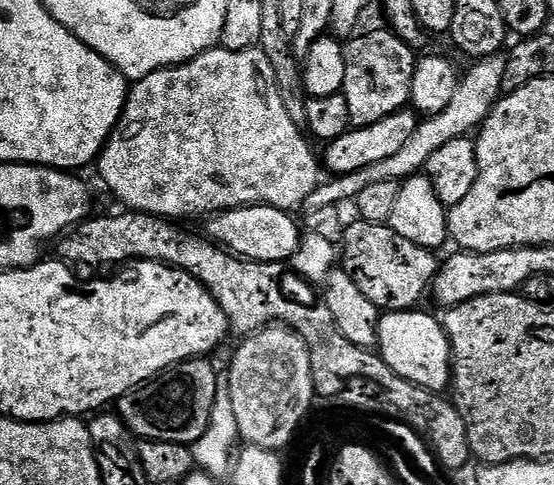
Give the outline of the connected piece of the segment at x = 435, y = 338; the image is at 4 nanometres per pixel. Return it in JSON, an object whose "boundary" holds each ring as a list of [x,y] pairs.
{"boundary":[[[385,312],[377,327],[377,348],[383,362],[405,380],[429,392],[444,393],[453,379],[453,351],[444,323],[429,312]]]}

